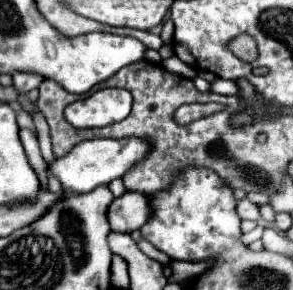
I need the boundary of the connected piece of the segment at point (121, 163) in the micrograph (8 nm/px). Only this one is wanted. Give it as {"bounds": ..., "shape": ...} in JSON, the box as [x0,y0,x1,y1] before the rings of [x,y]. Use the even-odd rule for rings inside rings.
{"bounds":[49,138,151,194],"shape":[[[95,138],[77,144],[67,156],[57,158],[53,164],[49,164],[49,170],[59,178],[63,190],[81,194],[81,192],[91,192],[97,186],[107,186],[115,178],[123,178],[125,172],[129,172],[135,164],[139,164],[149,152],[151,152],[149,142],[141,138],[117,138],[117,140]]]}

